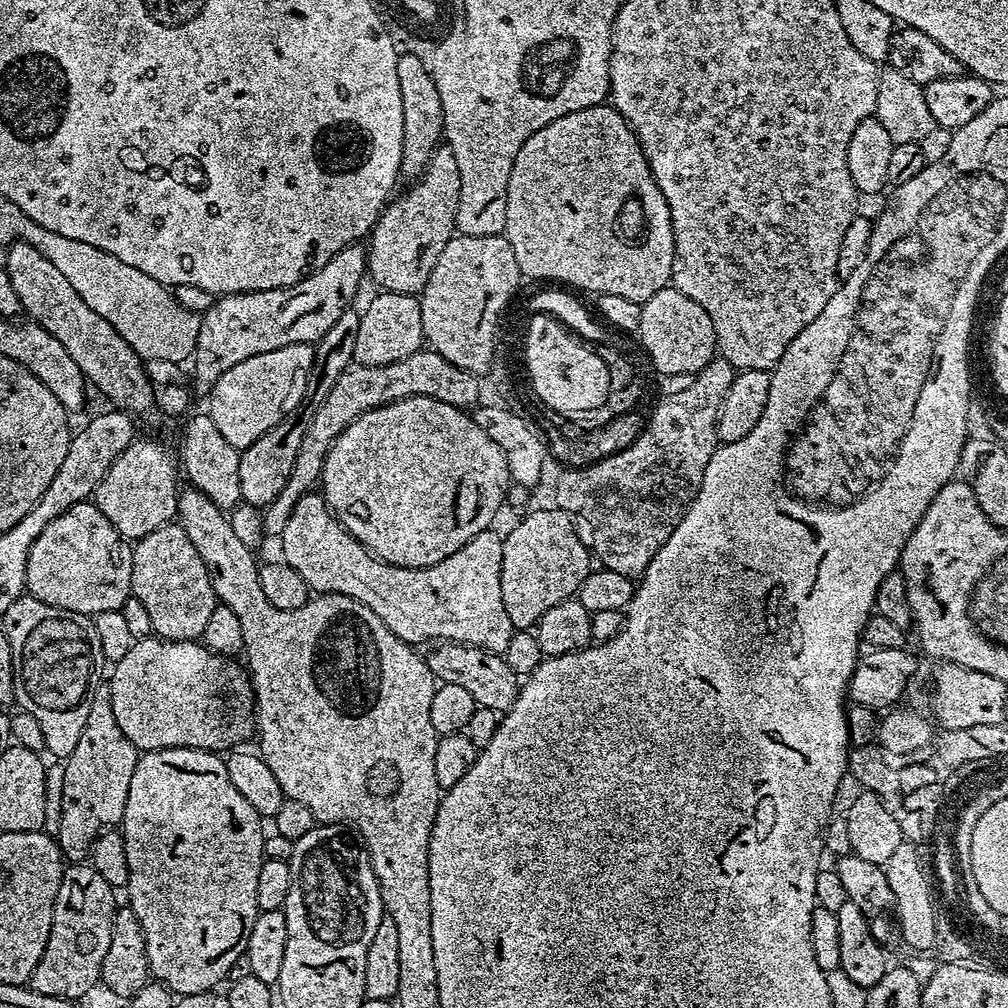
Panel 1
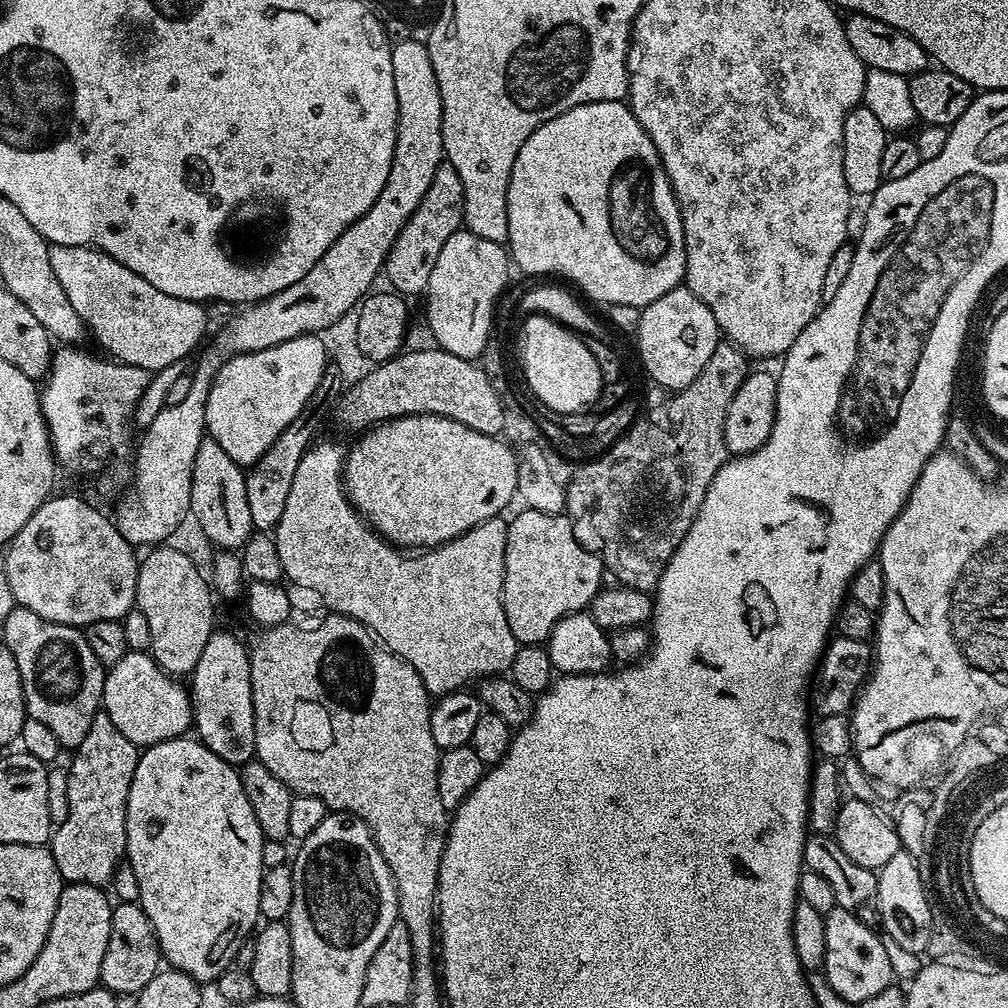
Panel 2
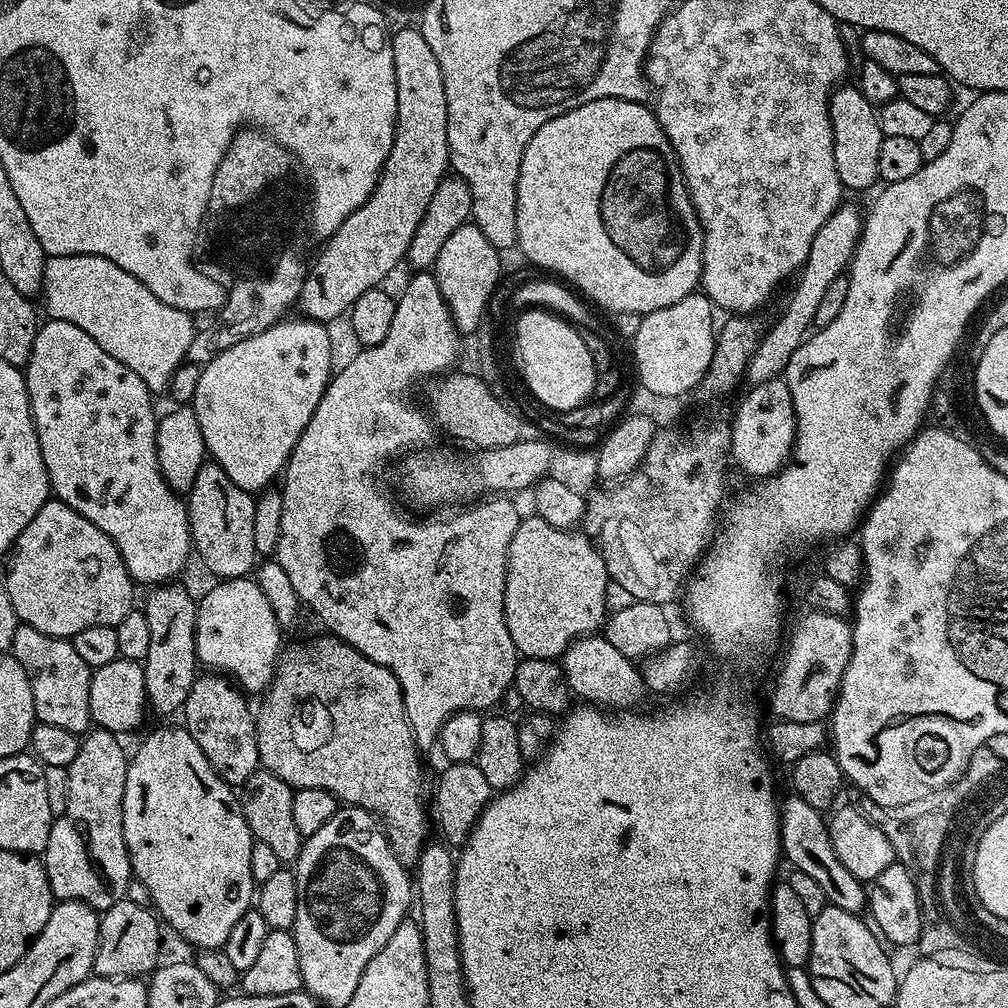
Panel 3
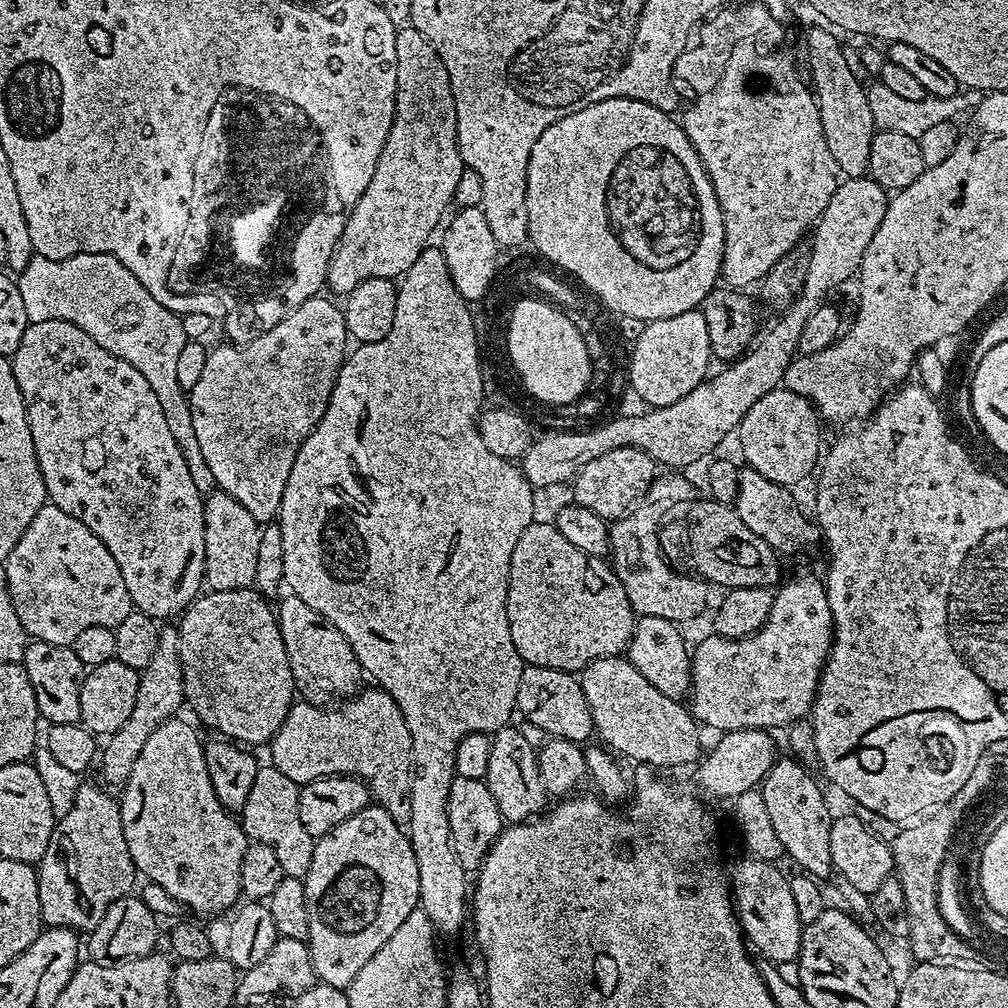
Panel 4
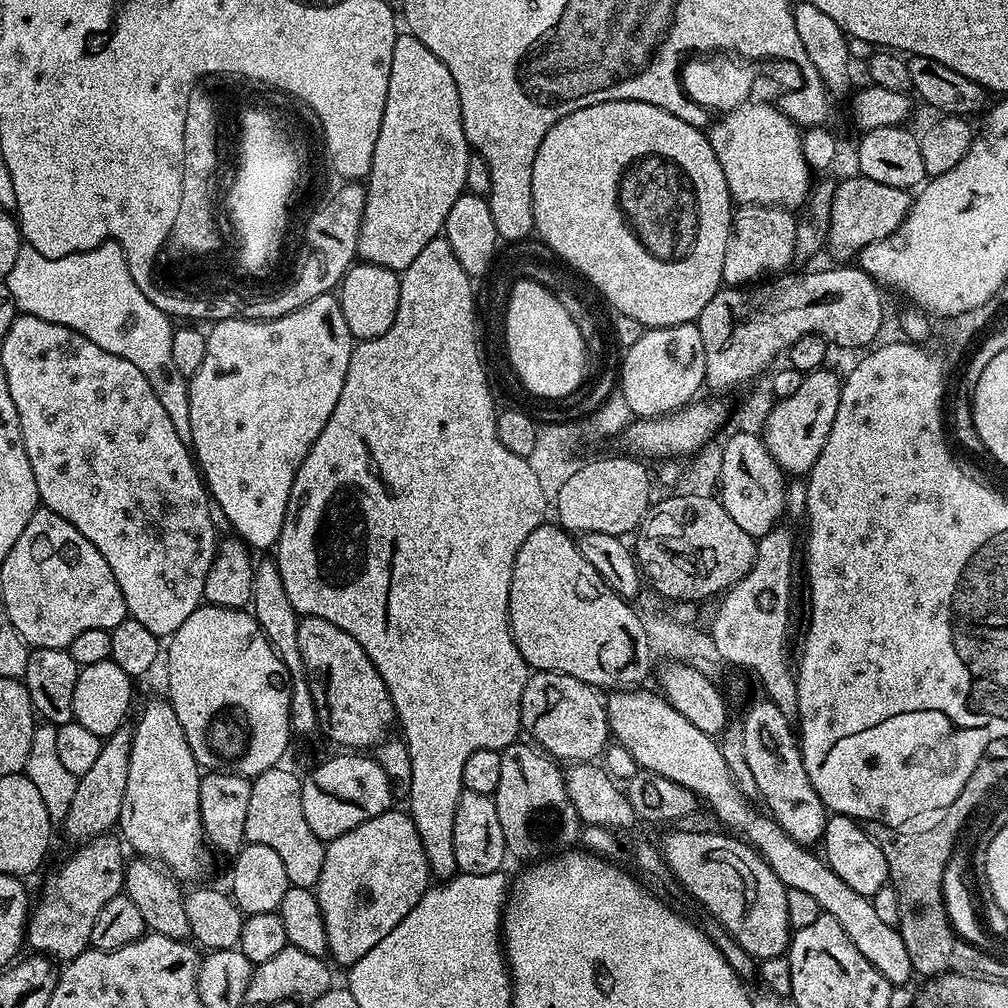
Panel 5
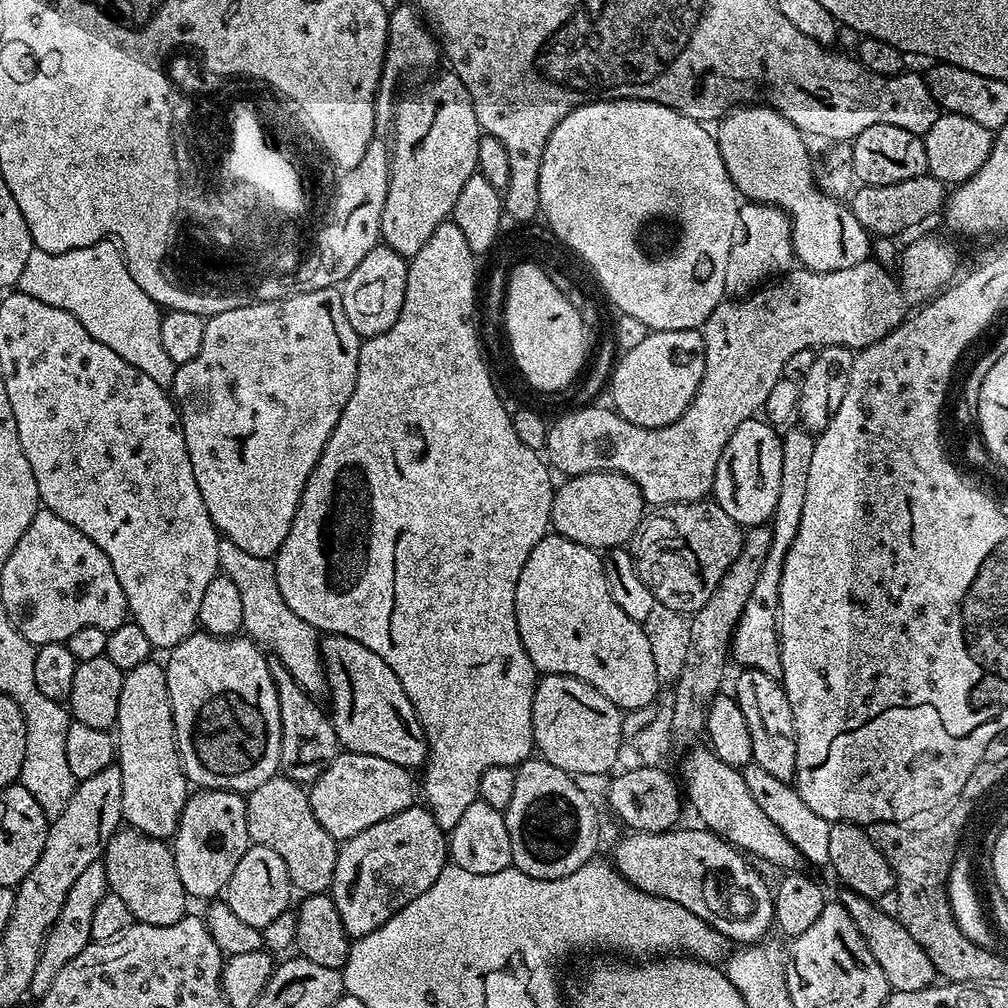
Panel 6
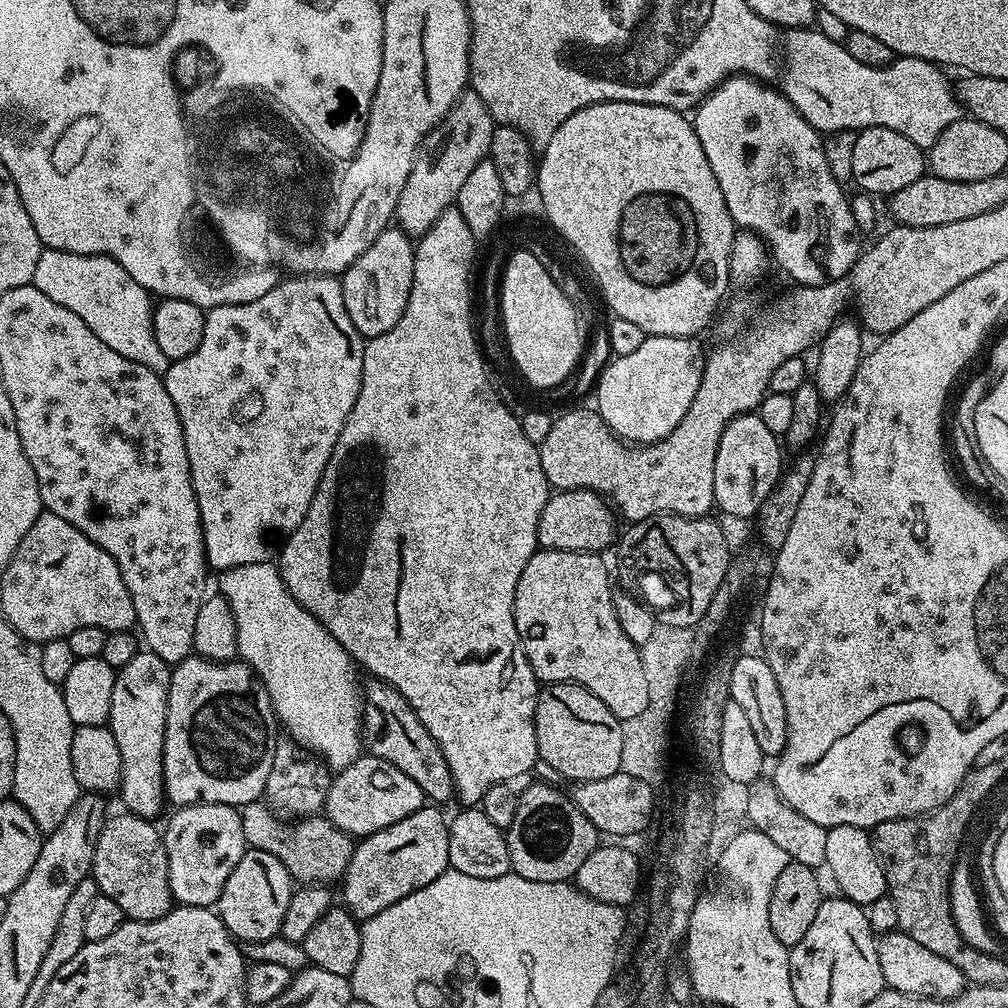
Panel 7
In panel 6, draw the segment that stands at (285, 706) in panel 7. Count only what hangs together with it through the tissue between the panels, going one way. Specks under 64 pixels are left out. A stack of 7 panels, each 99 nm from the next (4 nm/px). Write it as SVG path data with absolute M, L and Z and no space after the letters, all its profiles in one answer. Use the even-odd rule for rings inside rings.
M221 539L218 546L220 559L219 571L233 580L242 594L242 618L244 619L243 631L255 643L259 644L265 653L277 656L284 663L284 668L297 680L299 687L309 694L323 689L326 684L324 665L320 655L320 640L317 629L313 628L282 598L276 581L276 565L271 559L246 554L234 542ZM249 632L249 633L248 633ZM273 652L273 653L272 653Z

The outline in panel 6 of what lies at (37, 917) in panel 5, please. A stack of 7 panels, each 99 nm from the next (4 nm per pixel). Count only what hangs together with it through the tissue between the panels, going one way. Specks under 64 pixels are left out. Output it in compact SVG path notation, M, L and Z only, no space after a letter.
M97 862L86 866L86 870L82 870L78 882L74 882L74 886L70 886L70 892L66 894L66 900L62 902L62 910L56 921L52 923L48 937L44 939L44 948L40 951L40 961L30 989L31 995L34 994L33 997L44 996L46 990L50 990L50 982L54 982L58 970L62 970L62 966L66 966L66 962L70 962L75 956L82 954L84 947L92 940L90 921L94 919L94 910L98 907L98 902L102 902L102 898L107 895L109 895L108 879L103 863Z

